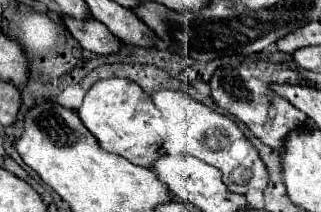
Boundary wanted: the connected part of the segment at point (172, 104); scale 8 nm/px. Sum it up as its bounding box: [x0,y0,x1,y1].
[78,80,268,194]

